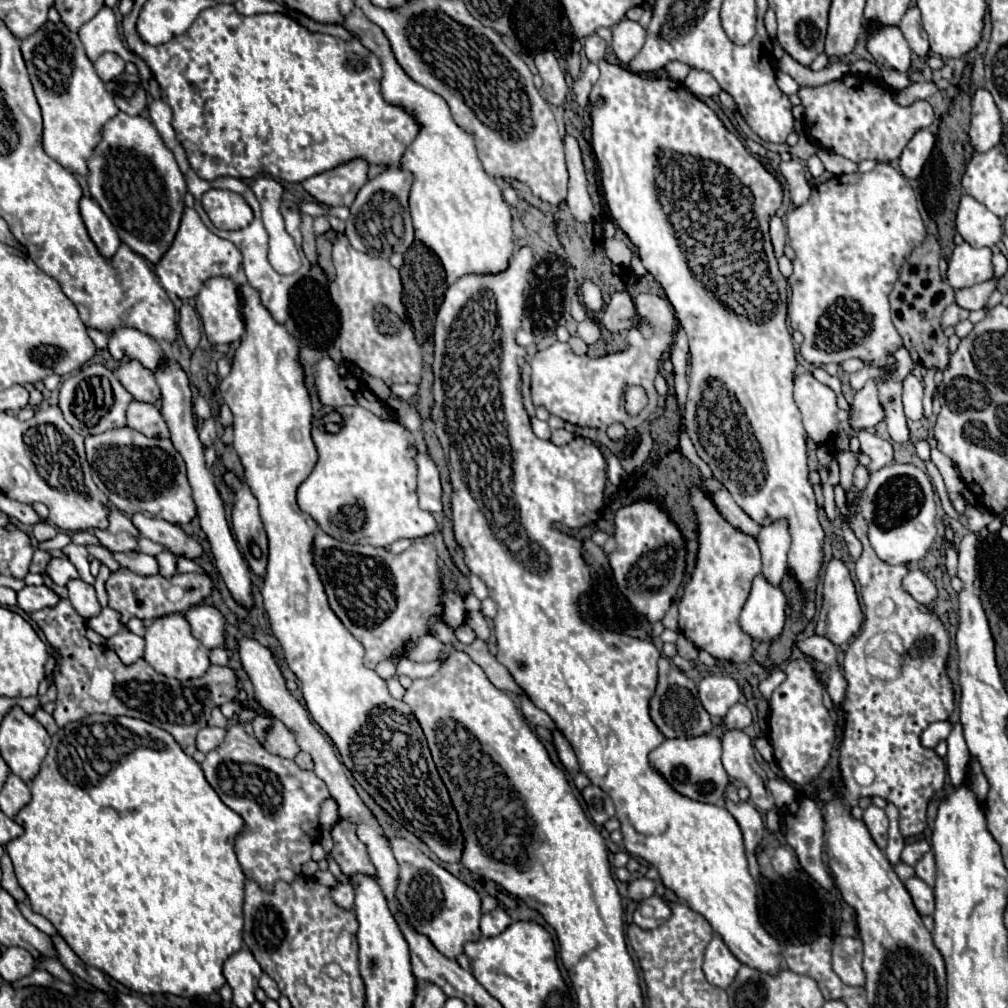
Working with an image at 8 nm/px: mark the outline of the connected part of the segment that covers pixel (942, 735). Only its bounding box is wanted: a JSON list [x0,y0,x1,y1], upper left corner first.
[920,722,952,750]

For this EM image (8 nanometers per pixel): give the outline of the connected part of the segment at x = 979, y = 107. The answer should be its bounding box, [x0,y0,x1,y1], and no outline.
[968,90,1002,152]

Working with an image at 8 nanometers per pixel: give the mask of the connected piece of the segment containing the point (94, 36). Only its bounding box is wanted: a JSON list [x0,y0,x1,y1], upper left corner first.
[78,6,152,82]

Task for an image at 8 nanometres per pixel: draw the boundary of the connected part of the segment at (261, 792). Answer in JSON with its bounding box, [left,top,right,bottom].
[202,724,330,888]

